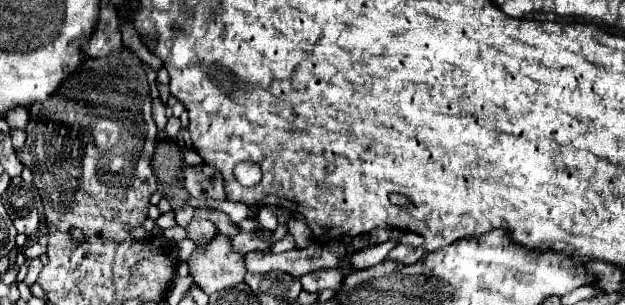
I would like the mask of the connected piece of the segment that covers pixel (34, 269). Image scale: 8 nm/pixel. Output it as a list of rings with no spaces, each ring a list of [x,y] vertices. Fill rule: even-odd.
[[[35,257],[35,259],[29,263],[29,267],[27,267],[27,277],[25,277],[25,283],[27,283],[27,285],[33,285],[33,283],[37,281],[37,277],[39,277],[41,269],[43,269],[41,259],[39,259],[39,257]]]

